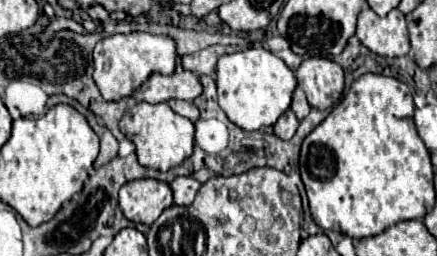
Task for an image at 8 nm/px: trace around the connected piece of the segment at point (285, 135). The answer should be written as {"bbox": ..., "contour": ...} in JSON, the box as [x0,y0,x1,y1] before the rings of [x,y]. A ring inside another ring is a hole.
{"bbox":[274,109,300,139],"contour":[[[286,109],[284,115],[274,125],[274,135],[278,135],[280,139],[292,139],[294,133],[296,133],[296,129],[298,129],[298,125],[300,125],[300,121],[294,115],[294,111]]]}

